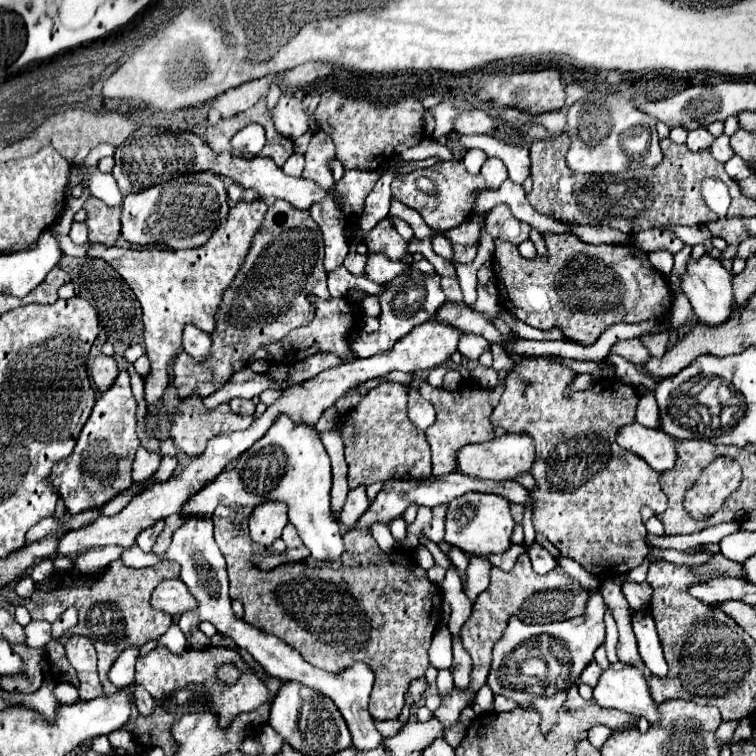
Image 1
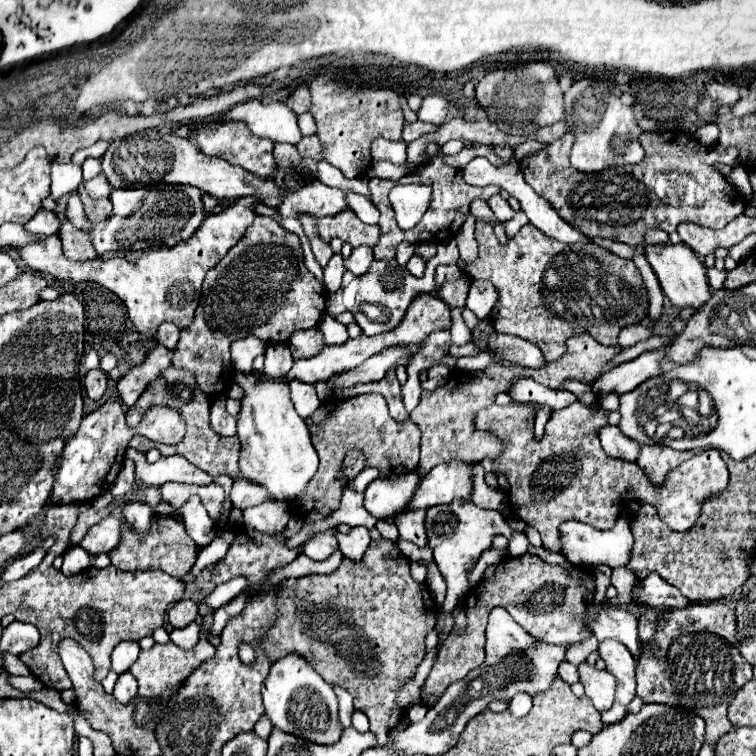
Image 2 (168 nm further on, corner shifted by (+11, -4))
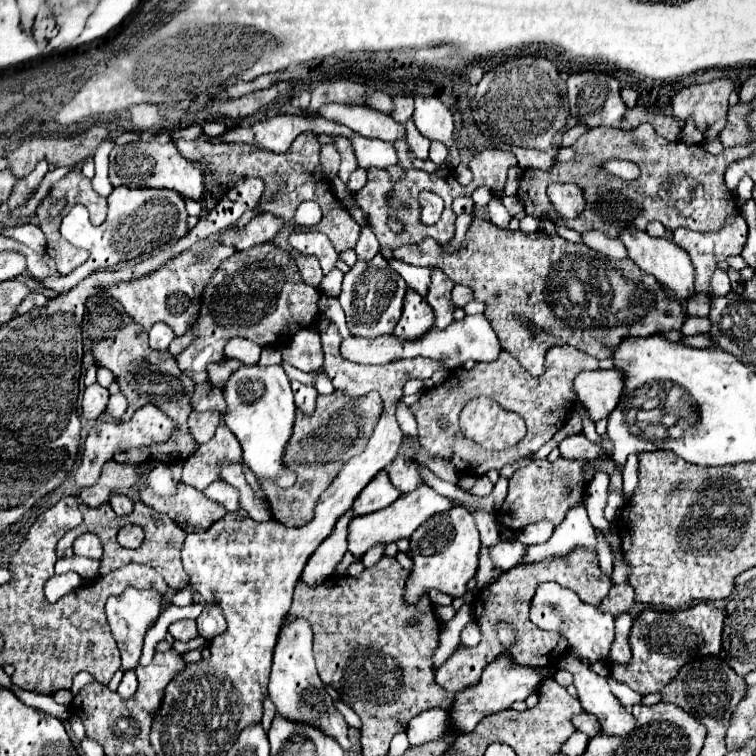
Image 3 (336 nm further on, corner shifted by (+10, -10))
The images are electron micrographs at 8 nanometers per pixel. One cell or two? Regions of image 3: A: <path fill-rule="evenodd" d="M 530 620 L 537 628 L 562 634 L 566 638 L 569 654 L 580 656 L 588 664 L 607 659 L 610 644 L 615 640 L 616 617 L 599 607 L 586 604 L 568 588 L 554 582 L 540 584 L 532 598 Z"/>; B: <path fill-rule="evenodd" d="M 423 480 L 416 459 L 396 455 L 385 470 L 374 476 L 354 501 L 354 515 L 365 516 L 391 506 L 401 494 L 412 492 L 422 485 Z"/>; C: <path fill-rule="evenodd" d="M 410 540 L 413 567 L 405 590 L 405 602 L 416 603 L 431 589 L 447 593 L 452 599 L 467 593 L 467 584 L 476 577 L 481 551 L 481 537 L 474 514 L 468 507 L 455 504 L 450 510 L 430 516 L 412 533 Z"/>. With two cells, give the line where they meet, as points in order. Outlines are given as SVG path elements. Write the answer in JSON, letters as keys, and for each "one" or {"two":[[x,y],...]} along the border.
{"A":"one","B":{"two":[[385,470],[388,478],[401,493]]},"C":"one"}

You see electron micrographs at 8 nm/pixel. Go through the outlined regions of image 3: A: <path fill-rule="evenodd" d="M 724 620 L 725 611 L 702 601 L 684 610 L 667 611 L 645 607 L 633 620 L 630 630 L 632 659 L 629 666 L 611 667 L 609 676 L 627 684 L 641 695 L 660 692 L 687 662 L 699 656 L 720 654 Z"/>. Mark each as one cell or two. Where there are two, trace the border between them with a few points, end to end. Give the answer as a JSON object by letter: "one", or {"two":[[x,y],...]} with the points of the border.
{"A":"one"}

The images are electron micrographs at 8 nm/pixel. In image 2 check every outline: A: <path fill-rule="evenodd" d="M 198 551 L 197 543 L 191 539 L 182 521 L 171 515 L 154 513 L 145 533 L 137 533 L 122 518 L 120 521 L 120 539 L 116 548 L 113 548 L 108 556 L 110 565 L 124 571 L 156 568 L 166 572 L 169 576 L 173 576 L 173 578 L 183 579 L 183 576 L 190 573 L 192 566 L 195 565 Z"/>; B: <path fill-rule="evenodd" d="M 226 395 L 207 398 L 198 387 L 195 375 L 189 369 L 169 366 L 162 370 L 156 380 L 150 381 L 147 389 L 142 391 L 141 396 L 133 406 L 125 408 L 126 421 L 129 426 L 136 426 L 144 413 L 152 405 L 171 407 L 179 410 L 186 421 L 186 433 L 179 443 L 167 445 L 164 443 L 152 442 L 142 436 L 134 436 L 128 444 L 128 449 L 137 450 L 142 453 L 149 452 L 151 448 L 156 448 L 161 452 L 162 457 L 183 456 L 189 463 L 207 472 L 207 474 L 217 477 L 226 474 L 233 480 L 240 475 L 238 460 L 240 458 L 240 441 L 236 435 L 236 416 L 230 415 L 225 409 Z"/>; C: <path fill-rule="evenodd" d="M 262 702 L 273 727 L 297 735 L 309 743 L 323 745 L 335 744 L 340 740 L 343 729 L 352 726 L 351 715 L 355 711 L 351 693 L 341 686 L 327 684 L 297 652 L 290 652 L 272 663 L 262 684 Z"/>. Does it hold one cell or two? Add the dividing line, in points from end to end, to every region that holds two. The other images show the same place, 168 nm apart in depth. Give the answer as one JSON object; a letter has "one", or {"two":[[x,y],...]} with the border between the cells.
{"A":"one","B":{"two":[[211,400],[209,426],[219,435],[236,435]]},"C":{"two":[[332,687],[337,701],[338,722],[343,728]]}}

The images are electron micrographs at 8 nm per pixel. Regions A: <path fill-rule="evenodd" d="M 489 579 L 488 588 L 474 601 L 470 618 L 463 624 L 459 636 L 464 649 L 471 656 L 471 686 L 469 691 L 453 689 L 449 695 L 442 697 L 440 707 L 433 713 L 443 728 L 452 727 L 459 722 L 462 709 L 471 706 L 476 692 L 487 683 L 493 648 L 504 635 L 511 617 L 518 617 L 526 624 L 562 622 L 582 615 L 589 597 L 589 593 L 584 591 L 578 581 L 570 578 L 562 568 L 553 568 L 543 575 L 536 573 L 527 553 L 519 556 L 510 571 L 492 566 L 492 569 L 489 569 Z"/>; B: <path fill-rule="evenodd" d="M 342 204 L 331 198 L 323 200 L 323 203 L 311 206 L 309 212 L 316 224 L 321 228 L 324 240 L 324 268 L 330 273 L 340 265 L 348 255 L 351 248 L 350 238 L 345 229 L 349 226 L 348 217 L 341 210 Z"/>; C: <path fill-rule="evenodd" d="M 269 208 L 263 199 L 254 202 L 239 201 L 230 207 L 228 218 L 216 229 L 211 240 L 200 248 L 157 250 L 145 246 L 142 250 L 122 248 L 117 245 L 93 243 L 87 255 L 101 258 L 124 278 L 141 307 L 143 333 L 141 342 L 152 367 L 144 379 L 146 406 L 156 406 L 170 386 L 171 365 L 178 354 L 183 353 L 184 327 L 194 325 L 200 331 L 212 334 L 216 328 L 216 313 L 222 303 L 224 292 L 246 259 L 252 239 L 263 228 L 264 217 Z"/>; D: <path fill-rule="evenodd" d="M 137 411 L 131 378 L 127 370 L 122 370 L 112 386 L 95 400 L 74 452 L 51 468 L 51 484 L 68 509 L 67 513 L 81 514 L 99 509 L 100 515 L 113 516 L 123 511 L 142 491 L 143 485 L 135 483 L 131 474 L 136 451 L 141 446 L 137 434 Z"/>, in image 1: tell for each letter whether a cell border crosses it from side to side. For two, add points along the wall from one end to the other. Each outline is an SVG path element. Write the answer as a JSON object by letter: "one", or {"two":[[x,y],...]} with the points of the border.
{"A":"one","B":"one","C":"one","D":{"two":[[135,483],[129,490],[116,495],[99,509]]}}

